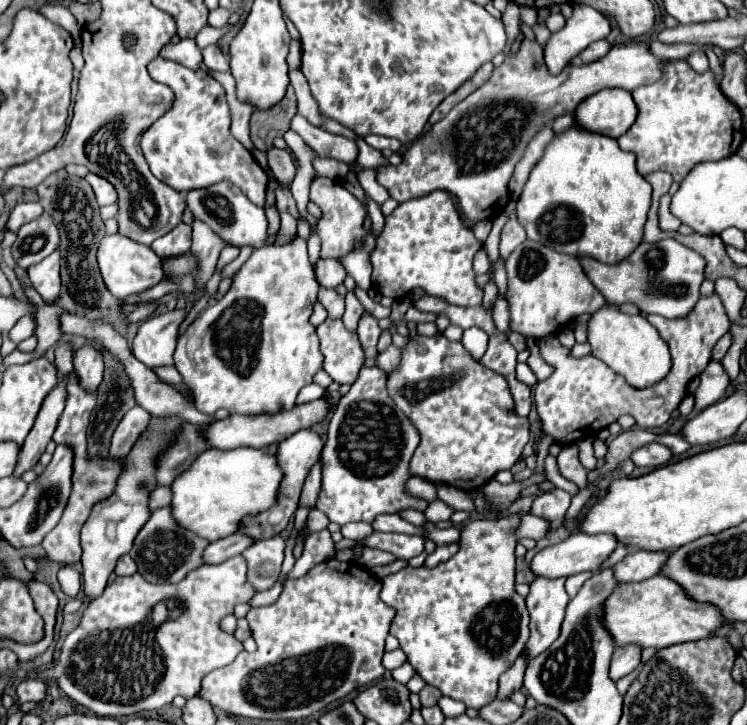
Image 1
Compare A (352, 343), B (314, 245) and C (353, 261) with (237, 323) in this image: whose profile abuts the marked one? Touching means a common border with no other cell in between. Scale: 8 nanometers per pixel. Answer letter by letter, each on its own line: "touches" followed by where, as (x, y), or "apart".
A: touches (319, 346)
B: touches (308, 255)
C: apart

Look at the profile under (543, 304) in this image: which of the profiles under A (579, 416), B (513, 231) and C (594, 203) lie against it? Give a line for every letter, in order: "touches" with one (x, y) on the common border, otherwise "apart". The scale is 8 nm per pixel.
A: touches (547, 335)
B: touches (514, 249)
C: touches (553, 249)

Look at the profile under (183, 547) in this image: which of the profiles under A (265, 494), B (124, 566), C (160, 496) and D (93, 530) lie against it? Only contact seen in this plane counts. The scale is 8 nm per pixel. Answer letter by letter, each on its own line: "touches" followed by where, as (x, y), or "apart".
A: touches (185, 527)
B: touches (134, 561)
C: touches (160, 507)
D: touches (139, 531)

